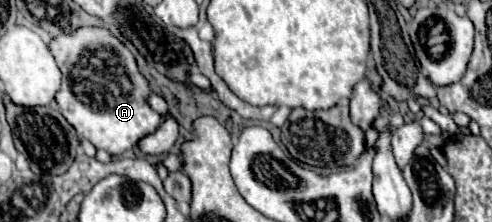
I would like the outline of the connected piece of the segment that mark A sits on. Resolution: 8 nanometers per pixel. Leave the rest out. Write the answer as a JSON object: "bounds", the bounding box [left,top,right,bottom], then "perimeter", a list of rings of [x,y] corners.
{"bounds":[50,27,160,155],"perimeter":[[[96,27],[78,29],[78,33],[54,37],[50,51],[58,63],[58,69],[62,71],[62,87],[58,91],[56,103],[78,135],[86,137],[96,149],[104,149],[110,155],[122,155],[126,149],[132,149],[140,137],[152,133],[158,127],[160,115],[154,113],[146,103],[150,93],[146,79],[140,75],[132,53],[112,33]]]}

